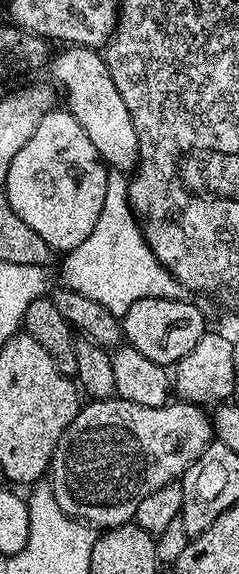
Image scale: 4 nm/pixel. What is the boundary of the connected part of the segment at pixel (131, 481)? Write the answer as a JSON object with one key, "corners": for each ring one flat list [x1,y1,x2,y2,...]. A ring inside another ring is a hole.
{"corners":[[115,395,104,401,89,400,70,427,66,427,62,439,58,439,50,466,54,499,67,517,89,526,129,524,135,518,138,503,142,503,150,491,158,491,158,487,166,487,166,483,183,478,185,471,195,465,202,451,206,451,213,441,211,416,190,401,176,399,162,407,138,407,138,403,123,401]]}

